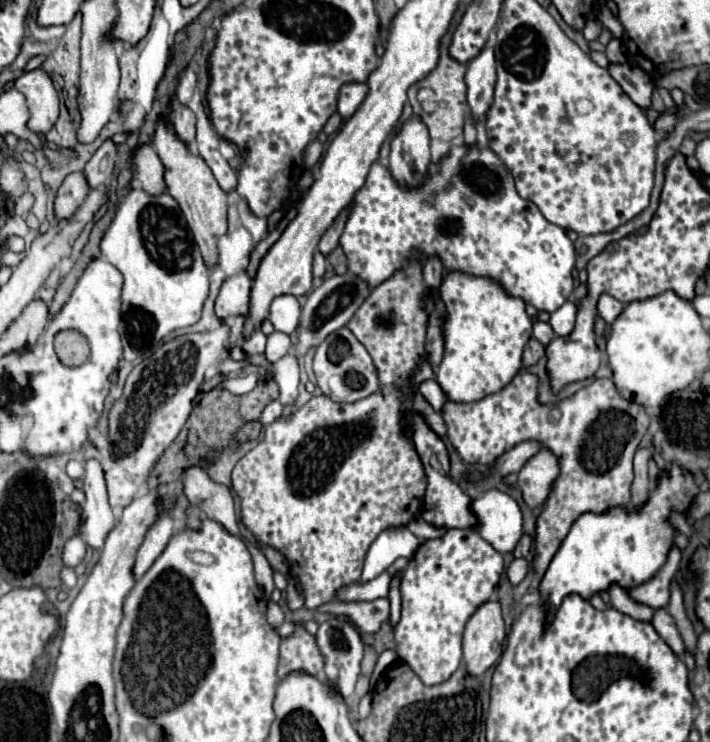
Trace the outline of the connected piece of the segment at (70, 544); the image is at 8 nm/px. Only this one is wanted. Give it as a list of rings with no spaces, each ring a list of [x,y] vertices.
[[[74,535],[66,541],[66,547],[62,551],[62,563],[64,563],[64,567],[74,569],[78,563],[82,563],[84,555],[86,555],[86,545],[80,539],[80,535]]]

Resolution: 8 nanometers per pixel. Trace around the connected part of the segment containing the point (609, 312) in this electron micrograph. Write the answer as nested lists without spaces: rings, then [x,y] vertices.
[[[606,293],[600,295],[600,299],[598,299],[598,315],[606,323],[612,323],[622,313],[622,309],[624,309],[624,305],[618,299],[614,299],[614,297],[606,295]]]

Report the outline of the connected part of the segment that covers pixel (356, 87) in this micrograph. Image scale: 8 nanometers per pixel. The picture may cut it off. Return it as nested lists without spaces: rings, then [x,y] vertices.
[[[346,83],[338,95],[338,113],[344,119],[354,115],[354,111],[360,107],[362,99],[366,97],[366,91],[368,87],[364,83]]]

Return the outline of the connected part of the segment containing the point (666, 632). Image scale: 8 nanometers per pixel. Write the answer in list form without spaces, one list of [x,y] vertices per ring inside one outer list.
[[[658,609],[658,611],[654,613],[652,625],[654,625],[654,629],[658,631],[658,635],[670,645],[670,649],[672,649],[676,655],[686,653],[686,649],[684,649],[684,641],[682,641],[682,637],[680,637],[678,629],[676,629],[674,619],[668,615],[668,611]]]

